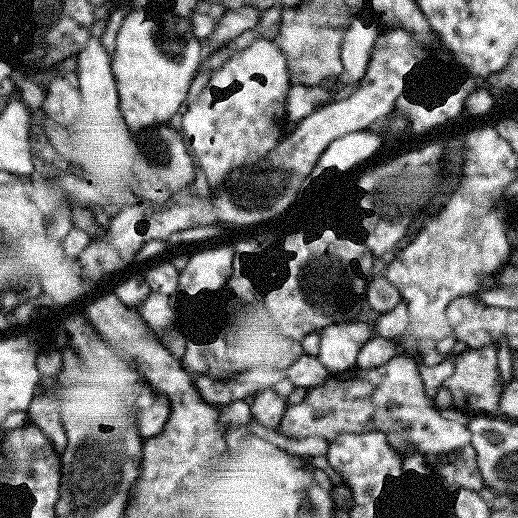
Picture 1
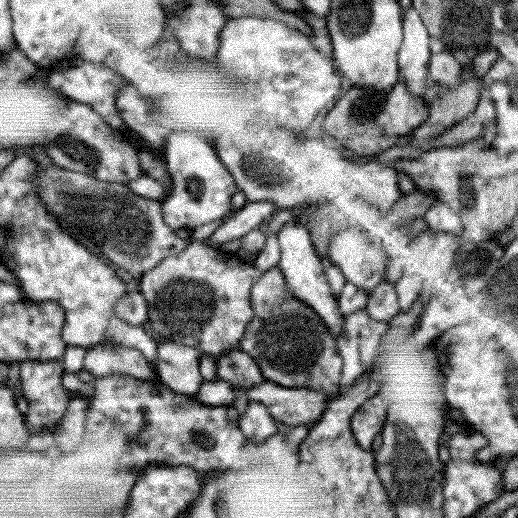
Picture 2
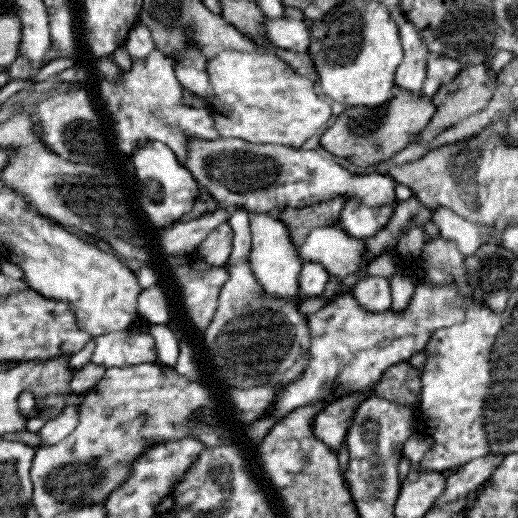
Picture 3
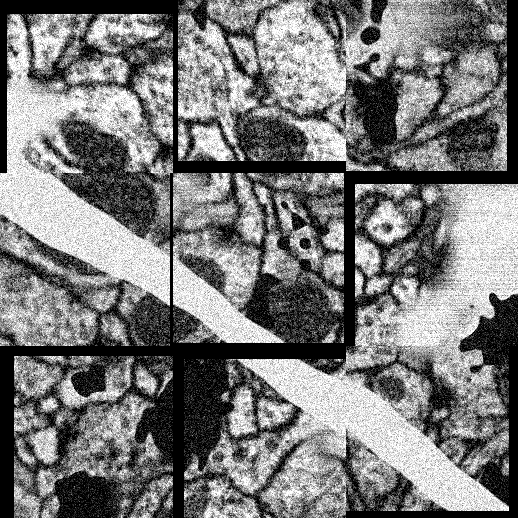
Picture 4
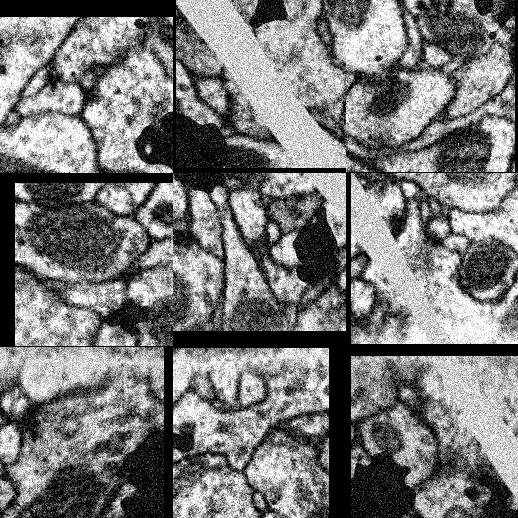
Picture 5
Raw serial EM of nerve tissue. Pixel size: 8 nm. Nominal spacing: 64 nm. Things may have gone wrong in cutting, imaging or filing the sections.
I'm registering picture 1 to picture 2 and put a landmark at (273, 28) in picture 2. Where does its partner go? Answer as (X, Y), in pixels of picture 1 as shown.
(247, 55)

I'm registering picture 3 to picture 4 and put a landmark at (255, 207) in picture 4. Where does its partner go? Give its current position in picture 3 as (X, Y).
(222, 228)

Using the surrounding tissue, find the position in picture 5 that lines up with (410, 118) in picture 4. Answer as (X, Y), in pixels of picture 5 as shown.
(412, 124)

